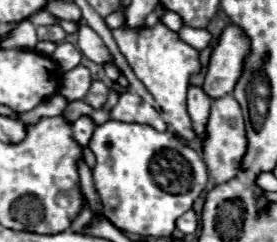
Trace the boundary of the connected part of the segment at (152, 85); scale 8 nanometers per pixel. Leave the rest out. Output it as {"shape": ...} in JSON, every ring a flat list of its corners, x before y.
{"shape":[[157,24,155,28,117,28,113,30,113,36,117,40,119,50,127,58,129,66,133,68,135,76,145,84,145,88,153,94,155,102,163,110,163,120,167,122,170,130,183,140,195,140,197,134,191,126,191,118,187,112,186,99,191,74,197,74,201,70,199,64,199,52,185,42,179,40,179,36,171,30,167,30,163,24]]}

